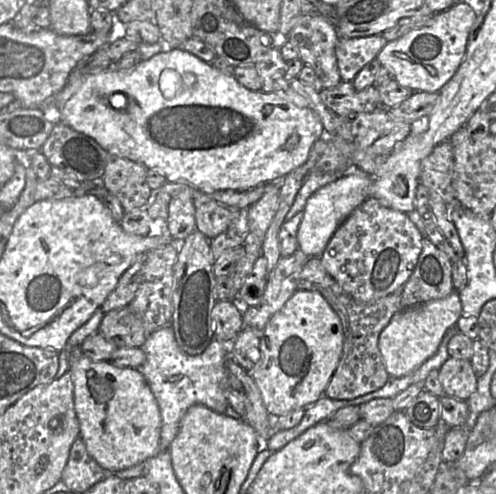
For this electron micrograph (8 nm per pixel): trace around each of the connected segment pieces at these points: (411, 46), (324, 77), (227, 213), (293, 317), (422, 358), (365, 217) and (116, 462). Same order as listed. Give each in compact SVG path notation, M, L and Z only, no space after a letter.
M458 1L447 10L433 15L428 25L412 29L399 39L388 42L375 59L390 71L392 79L401 86L414 92L438 93L460 67L476 19L477 14L471 5Z
M319 13L300 14L288 39L297 48L303 64L315 71L324 89L333 88L341 82L335 52L339 37L334 25L324 16Z
M199 201L195 206L196 230L210 240L227 230L235 213L234 209L215 201Z
M297 289L261 332L261 358L250 372L272 416L307 408L324 395L343 351L343 328L337 313L317 291Z
M453 291L444 299L433 300L406 308L393 315L389 324L381 332L378 341L379 350L389 376L402 377L418 369L428 358L437 352L446 331L453 326L457 326L457 322L462 314L459 293Z
M369 197L337 228L320 256L327 272L351 297L363 303L383 298L407 282L422 251L423 233L404 212L382 205Z
M77 346L70 349L69 370L79 437L88 454L107 473L136 466L160 452L161 414L138 369L116 367L109 361L93 362Z

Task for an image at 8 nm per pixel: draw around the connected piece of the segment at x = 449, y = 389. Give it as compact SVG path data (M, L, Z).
M449 357L439 369L444 395L467 400L477 388L471 360Z

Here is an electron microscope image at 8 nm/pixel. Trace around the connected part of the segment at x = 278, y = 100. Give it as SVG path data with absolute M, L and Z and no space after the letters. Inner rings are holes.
M165 48L131 70L120 70L112 66L89 75L58 110L60 122L95 140L109 155L127 158L144 165L147 169L156 169L168 182L187 184L204 193L220 190L248 191L268 182L281 181L288 173L307 161L314 143L324 136L321 120L312 109L297 106L283 94L249 90L239 84L233 76L222 74L211 63L204 62L182 48Z

